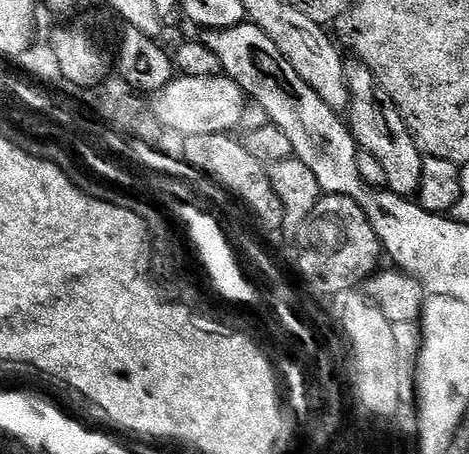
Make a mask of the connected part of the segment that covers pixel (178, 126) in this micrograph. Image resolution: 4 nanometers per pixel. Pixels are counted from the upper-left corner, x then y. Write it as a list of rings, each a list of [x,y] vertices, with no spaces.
[[[226,75],[217,77],[176,76],[175,80],[158,90],[158,120],[168,130],[183,133],[184,138],[193,135],[213,135],[214,133],[231,133],[245,108],[245,90],[234,79]]]

